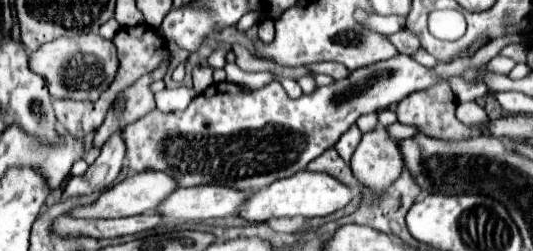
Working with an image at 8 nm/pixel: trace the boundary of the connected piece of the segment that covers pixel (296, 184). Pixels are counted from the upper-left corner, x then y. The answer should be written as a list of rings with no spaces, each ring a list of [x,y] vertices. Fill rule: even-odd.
[[[303,169],[303,171],[297,171],[293,177],[275,181],[267,187],[259,189],[257,193],[253,193],[253,197],[249,197],[245,201],[239,217],[247,219],[247,221],[257,221],[257,223],[269,221],[273,217],[295,217],[295,215],[301,215],[307,219],[325,217],[325,215],[331,215],[331,213],[343,209],[353,197],[355,197],[355,191],[349,185],[335,179],[333,175]]]

